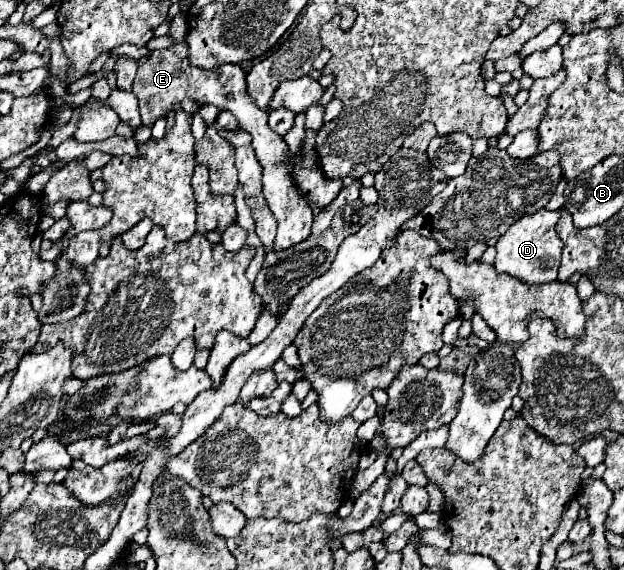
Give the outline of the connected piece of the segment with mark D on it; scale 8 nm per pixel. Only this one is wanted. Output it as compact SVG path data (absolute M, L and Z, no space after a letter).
M544 208L532 216L522 216L520 220L516 220L496 242L494 268L498 272L516 276L528 284L554 282L560 266L560 254L562 254L562 240L554 230L558 218L560 212L550 212Z

